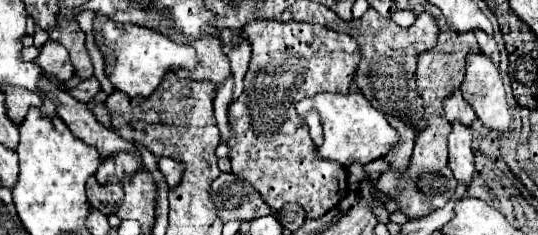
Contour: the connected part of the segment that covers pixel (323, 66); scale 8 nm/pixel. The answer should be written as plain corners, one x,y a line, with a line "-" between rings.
252,20
242,28
242,36
252,46
252,60
244,76
244,92
230,104
228,120
232,126
230,138
230,162
232,174
250,182
266,200
266,204
278,212
284,204
300,204
306,212
306,218
320,218
328,210
340,204
348,196
348,174
346,168
338,162
318,160
314,142
308,134
308,126
296,114
294,104
306,96
318,92
346,94
354,80
354,72
360,64
360,48
352,36
328,30
318,24
300,24
300,22
280,22
280,20

